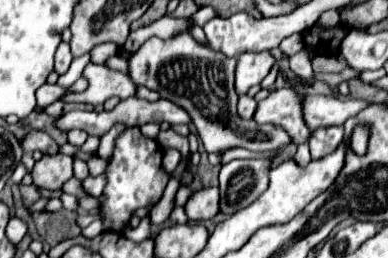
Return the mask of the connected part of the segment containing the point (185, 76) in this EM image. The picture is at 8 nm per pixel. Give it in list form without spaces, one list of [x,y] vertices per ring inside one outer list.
[[[176,33],[170,39],[160,39],[160,37],[150,37],[138,51],[134,51],[128,57],[128,77],[136,85],[144,85],[152,91],[158,91],[162,99],[168,99],[176,105],[180,105],[192,119],[198,137],[204,143],[204,149],[208,153],[224,151],[224,149],[234,149],[234,147],[244,147],[248,151],[272,151],[272,149],[282,149],[290,143],[290,135],[278,125],[258,125],[254,119],[244,121],[236,113],[236,93],[234,93],[234,67],[236,59],[234,57],[224,57],[224,53],[210,49],[208,45],[198,43],[190,33]]]

